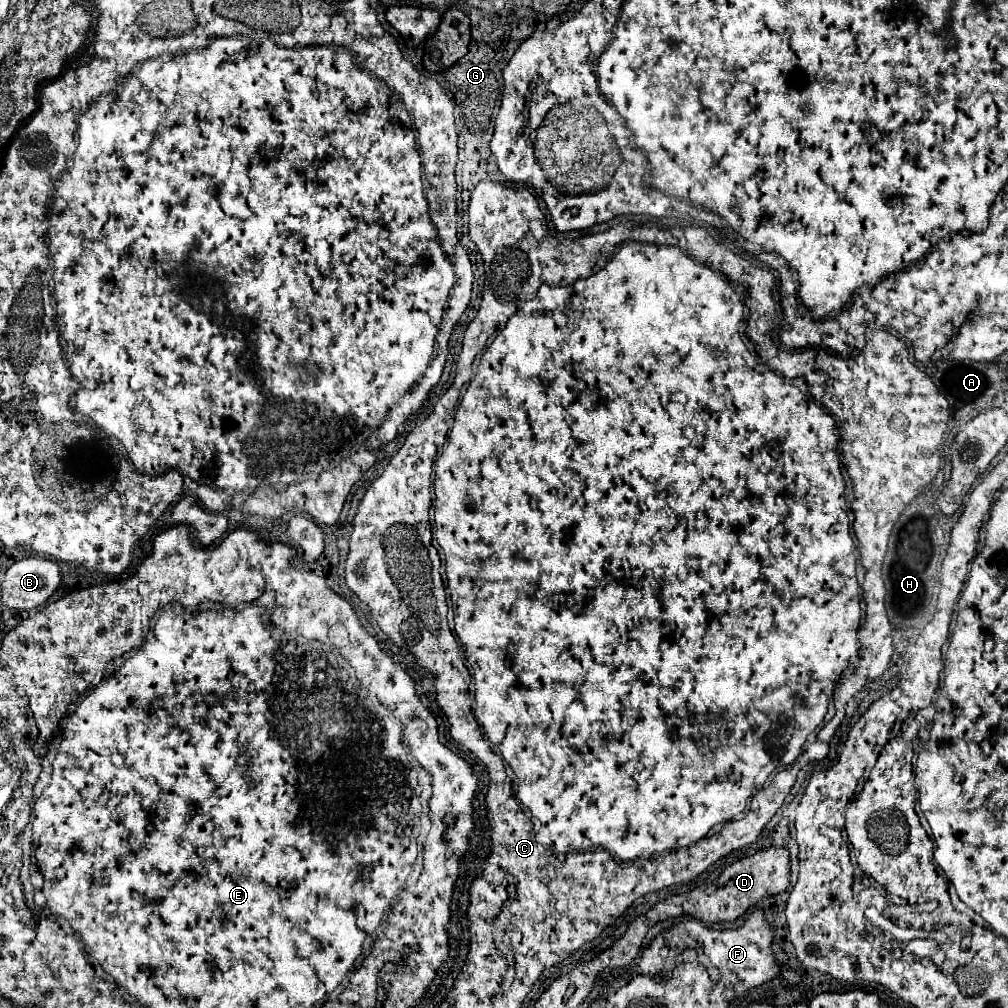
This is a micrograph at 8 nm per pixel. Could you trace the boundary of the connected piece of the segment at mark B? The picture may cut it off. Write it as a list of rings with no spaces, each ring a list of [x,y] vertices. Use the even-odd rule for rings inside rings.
[[[23,558],[15,562],[1,584],[3,604],[13,610],[31,610],[47,602],[59,588],[61,574],[57,562],[49,558]]]

